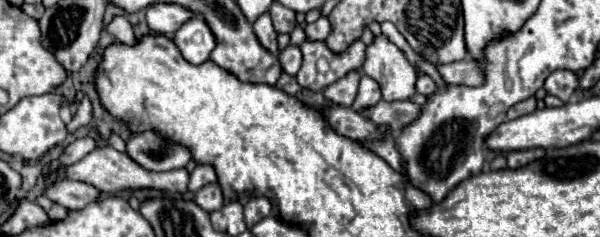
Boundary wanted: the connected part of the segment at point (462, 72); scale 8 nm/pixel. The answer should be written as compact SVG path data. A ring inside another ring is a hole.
M462 59L456 63L436 65L436 69L446 83L464 83L468 87L474 87L484 81L484 75L480 75L480 65L474 59Z

